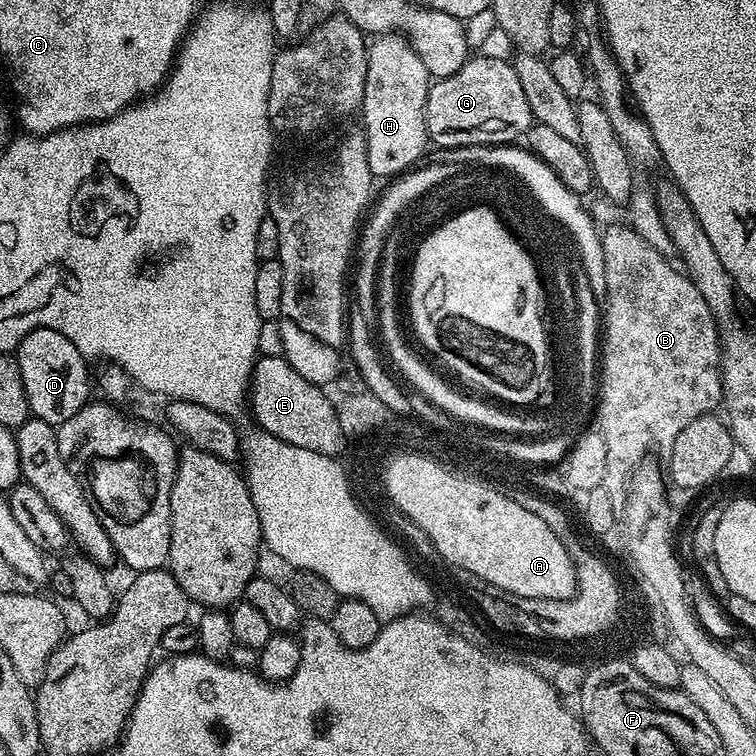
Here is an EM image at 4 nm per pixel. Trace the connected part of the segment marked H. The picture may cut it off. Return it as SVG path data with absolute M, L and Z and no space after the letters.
M380 34L373 40L376 41L368 44L362 135L373 177L396 178L407 173L415 165L412 163L423 154L424 147L429 147L424 107L434 80L428 75L422 58L418 58L416 51L403 36Z

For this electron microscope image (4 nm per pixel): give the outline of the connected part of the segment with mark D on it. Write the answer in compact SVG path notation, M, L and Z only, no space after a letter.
M35 328L22 338L22 342L15 350L18 370L22 370L22 386L26 386L26 402L28 411L33 417L47 424L58 426L84 405L89 403L88 396L88 364L89 361L66 338L66 334L58 334L58 330L49 328Z

